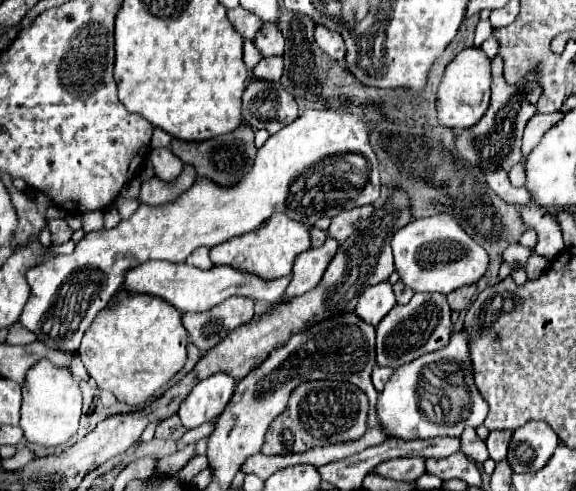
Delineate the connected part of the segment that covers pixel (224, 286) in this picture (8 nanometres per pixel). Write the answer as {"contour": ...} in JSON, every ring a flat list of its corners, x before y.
{"contour":[[148,261,146,265,138,265,138,269,130,269,130,273,126,273,126,281,122,281,122,285,114,297,118,297,120,293,128,293,128,295,144,293,144,295,160,297,160,299,168,301,170,305,174,305,180,313,186,313,186,311,206,311,232,295,250,297,250,299,262,301,262,303,276,303,282,297,288,281,290,281,290,275,274,279,274,281,262,281,254,275,244,275,228,265,202,271,202,269,196,269,186,263,170,265,170,261]]}

